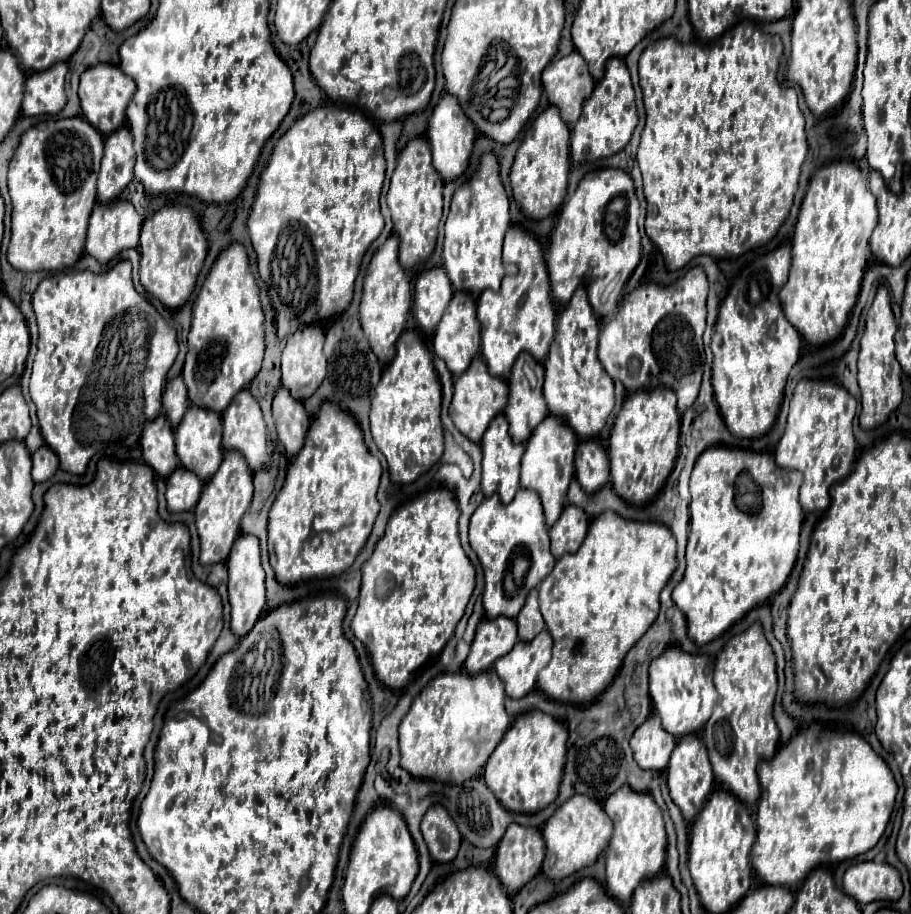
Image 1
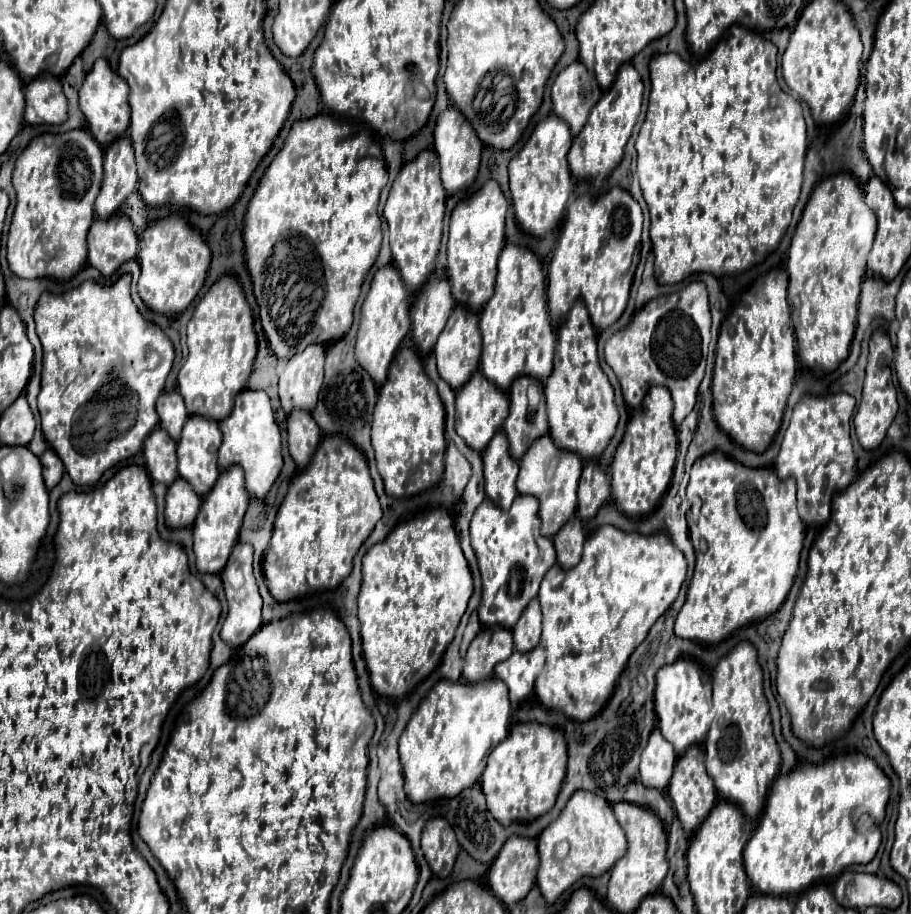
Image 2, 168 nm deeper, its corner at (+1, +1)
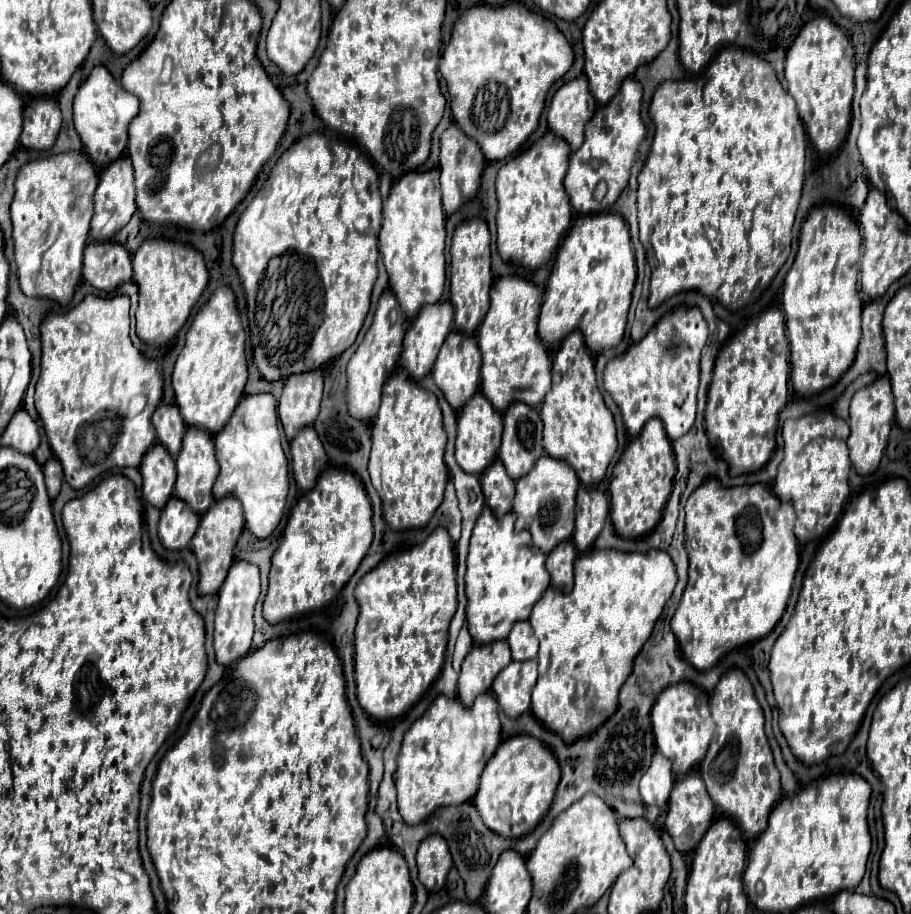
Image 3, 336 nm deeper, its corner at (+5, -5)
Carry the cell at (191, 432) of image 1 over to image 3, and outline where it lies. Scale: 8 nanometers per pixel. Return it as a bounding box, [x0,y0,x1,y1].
[174,427,218,515]

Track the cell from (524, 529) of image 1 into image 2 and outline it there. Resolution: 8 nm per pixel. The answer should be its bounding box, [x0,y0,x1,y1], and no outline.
[470,495,556,629]

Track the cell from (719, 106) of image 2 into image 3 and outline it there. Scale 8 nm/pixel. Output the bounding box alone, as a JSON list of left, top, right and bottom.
[638,46,806,311]

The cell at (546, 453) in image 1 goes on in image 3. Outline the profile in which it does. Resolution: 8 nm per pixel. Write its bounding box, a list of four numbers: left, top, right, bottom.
[512,455,578,553]

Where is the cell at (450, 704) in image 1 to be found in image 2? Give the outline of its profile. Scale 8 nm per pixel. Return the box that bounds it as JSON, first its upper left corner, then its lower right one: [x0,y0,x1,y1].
[398,677,510,799]

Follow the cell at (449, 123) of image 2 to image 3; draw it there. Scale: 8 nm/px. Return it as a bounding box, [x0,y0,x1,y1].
[440,123,486,215]

